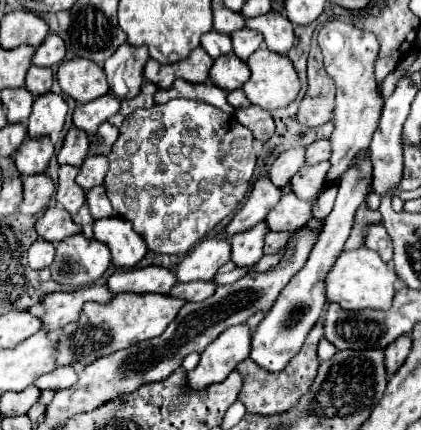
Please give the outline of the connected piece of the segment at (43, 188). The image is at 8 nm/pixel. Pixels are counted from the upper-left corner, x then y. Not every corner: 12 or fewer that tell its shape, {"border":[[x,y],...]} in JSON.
{"border":[[48,175],[24,177],[20,211],[36,215],[46,209],[54,193]]}

